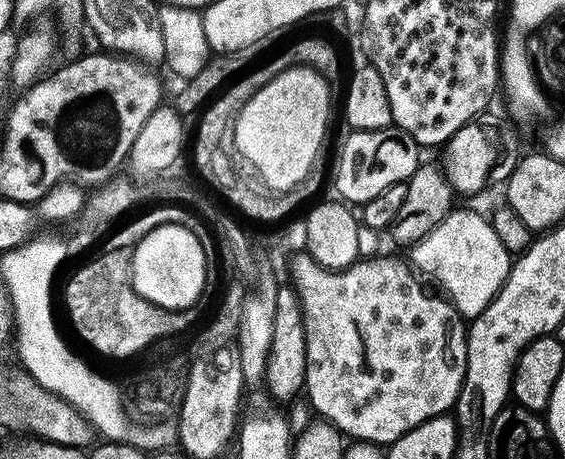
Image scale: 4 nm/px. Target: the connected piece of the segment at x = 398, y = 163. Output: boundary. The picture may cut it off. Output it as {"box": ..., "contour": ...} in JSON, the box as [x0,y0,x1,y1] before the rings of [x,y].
{"box":[335,128,422,206],"contour":[[[390,128],[375,132],[352,131],[348,136],[335,172],[336,195],[348,205],[364,206],[395,184],[408,183],[422,165],[421,147],[402,130]]]}

